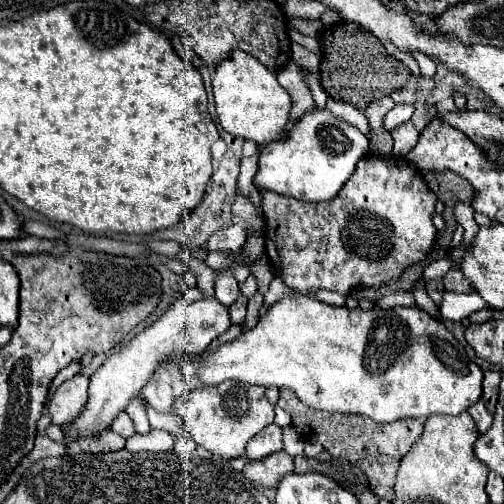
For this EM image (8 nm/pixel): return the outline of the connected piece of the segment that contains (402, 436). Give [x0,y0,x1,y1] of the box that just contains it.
[278,389,424,501]

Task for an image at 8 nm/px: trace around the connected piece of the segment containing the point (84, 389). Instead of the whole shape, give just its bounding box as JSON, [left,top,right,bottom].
[48,375,88,425]

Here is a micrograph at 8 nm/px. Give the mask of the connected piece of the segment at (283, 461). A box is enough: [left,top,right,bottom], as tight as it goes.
[244,451,294,487]

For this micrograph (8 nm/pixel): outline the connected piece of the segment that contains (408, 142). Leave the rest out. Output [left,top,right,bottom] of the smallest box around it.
[392,121,418,156]

